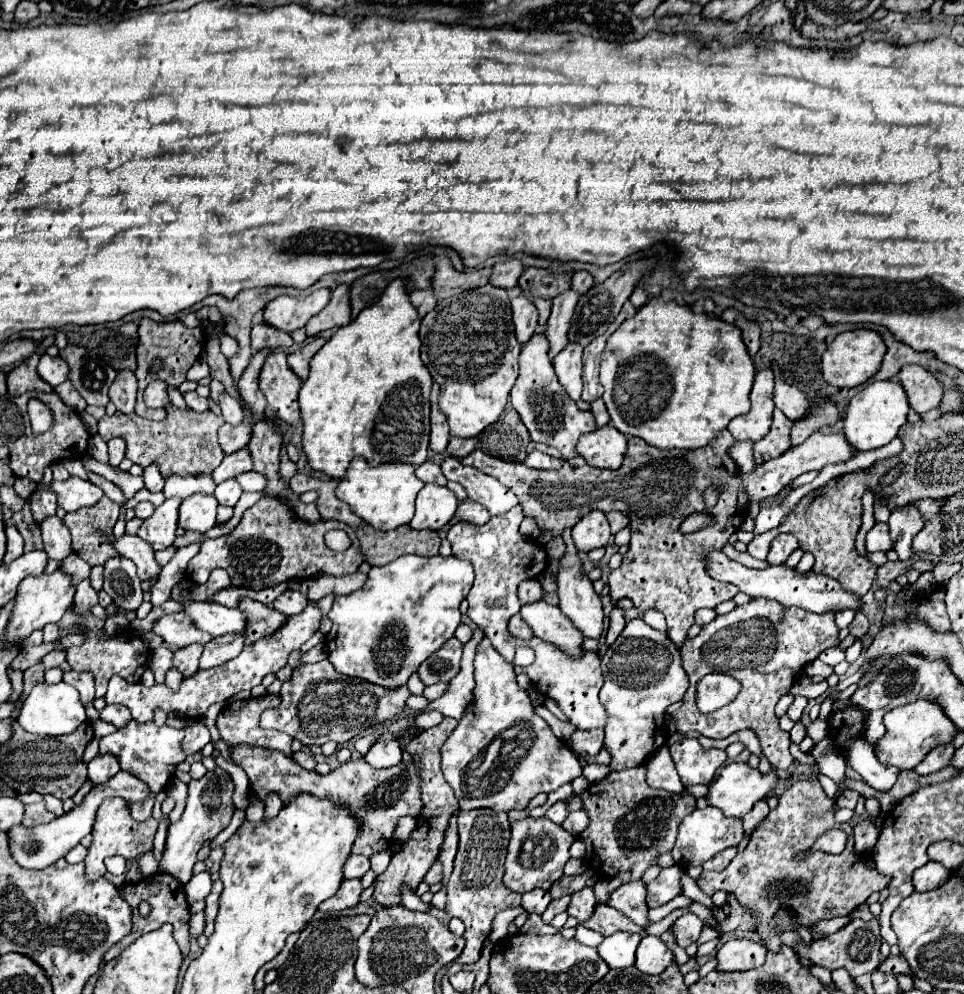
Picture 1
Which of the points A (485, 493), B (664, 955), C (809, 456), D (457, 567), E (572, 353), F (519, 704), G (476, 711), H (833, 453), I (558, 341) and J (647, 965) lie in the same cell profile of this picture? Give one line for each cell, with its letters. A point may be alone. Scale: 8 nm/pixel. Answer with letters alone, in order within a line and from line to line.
A
B J
C H
D
E
F G
I

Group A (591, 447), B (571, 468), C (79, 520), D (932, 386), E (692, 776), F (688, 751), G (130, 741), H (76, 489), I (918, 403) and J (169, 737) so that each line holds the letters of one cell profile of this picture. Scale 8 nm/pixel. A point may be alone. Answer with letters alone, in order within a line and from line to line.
A
B
C
D I
E F
G J
H

